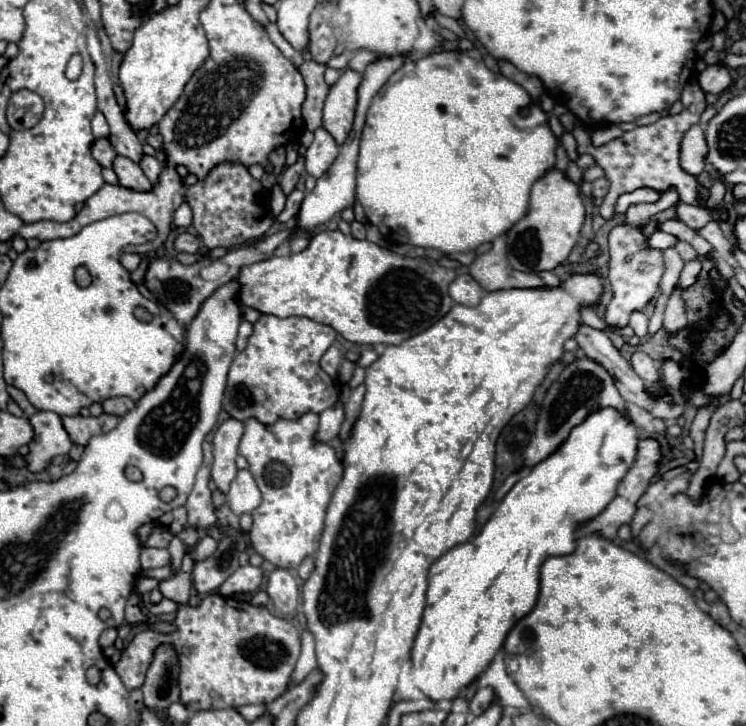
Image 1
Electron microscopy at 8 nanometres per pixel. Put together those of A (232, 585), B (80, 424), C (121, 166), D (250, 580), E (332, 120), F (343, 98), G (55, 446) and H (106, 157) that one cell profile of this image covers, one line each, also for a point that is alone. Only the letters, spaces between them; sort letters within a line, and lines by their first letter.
A D
B
C
E F
G
H

